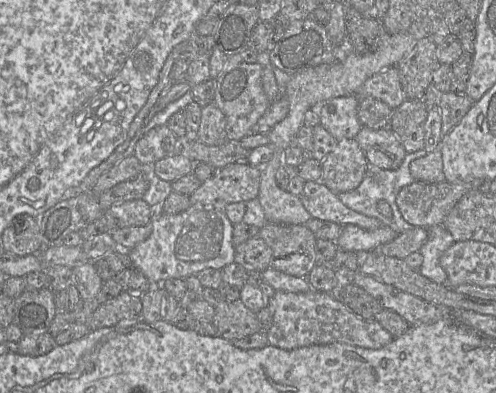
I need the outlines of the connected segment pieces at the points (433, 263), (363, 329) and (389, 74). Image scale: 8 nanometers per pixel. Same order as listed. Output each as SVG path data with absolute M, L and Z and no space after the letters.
M442 224L432 225L427 229L428 239L419 250L423 256L419 272L438 284L447 285L447 274L440 265L440 257L455 240Z
M311 290L306 293L276 291L268 302L273 324L267 332L270 346L294 350L313 345L344 344L377 350L394 337L376 320L365 320L350 311L333 293Z
M396 66L386 68L369 77L354 95L358 99L364 97L376 98L392 109L396 109L407 99Z

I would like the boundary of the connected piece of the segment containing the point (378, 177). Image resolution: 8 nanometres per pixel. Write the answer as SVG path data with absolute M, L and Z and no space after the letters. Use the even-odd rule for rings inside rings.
M422 149L416 152L407 153L400 167L396 170L385 170L372 166L368 163L366 175L361 184L354 190L337 194L341 202L360 214L379 220L382 225L391 227L397 234L413 228L414 226L407 223L397 206L396 196L400 189L406 185L413 183L415 180L410 173L410 163L417 159L426 156L427 152ZM385 201L391 208L391 217L386 217L378 211L377 205L379 202Z

